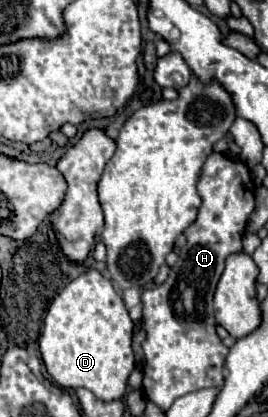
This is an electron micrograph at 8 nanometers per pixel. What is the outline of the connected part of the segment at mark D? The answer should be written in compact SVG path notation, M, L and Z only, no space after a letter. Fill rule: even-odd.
M97 270L75 278L49 306L41 332L41 358L55 384L61 388L87 388L97 398L121 400L127 392L129 374L135 368L131 350L133 320L121 292Z

